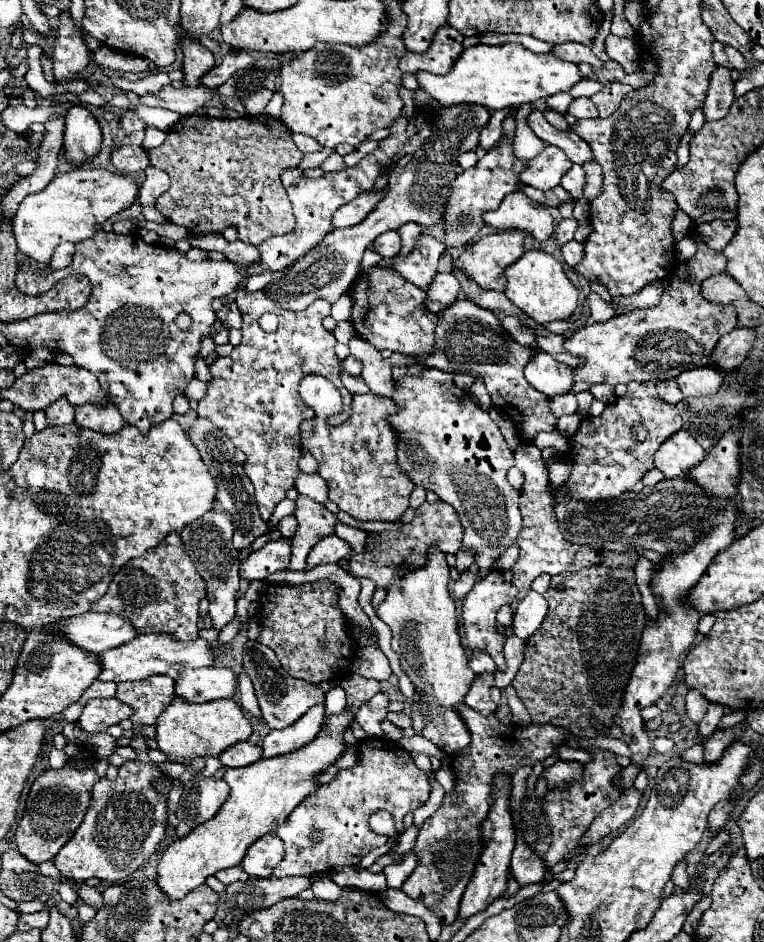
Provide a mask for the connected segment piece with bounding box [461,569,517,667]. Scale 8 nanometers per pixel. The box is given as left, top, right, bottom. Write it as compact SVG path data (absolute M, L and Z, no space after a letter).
M493 569L485 579L481 579L471 591L469 595L463 599L463 607L461 607L461 619L463 619L463 631L465 631L465 639L471 651L485 651L491 655L491 659L495 661L497 667L505 665L503 659L503 645L507 639L507 631L505 627L501 627L495 619L497 611L507 605L513 603L517 597L517 587L513 587L509 581L503 579L503 573Z

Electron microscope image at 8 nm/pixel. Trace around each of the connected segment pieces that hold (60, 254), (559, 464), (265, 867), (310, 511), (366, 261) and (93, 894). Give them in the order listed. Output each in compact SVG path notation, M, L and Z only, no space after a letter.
M67 243L67 245L57 247L57 253L53 255L53 261L49 263L49 271L57 271L57 269L67 267L67 265L69 265L69 261L71 261L73 251L75 251L75 247L73 247L73 245L69 245L69 243Z
M567 459L554 462L547 467L549 471L549 479L553 485L561 485L561 481L565 481L565 477L569 477L571 472L571 463Z
M267 833L249 847L241 867L251 877L269 877L273 875L273 869L283 855L283 841L275 833Z
M299 497L297 499L297 511L295 517L299 521L297 533L291 539L291 563L289 569L301 569L305 567L305 559L307 553L311 551L311 547L323 539L335 533L335 525L339 523L337 515L331 513L325 505L309 499L309 497Z
M371 248L366 249L361 261L361 268L363 271L369 271L369 269L377 265L381 259L382 257Z
M77 883L77 895L87 903L87 905L91 905L91 907L95 907L95 909L99 909L101 905L103 905L103 897L101 897L101 893L95 889L95 887L91 887L91 885L87 885L87 883Z

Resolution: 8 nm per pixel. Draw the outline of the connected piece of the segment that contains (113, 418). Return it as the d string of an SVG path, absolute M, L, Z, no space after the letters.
M103 403L103 405L79 405L75 409L75 423L99 433L117 433L123 425L125 419L121 417L121 413L117 413L117 409L111 403Z

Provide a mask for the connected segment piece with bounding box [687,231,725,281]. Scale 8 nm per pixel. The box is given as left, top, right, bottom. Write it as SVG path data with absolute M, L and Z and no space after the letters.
M689 231L689 235L697 241L697 255L687 263L689 265L689 271L691 271L691 277L693 279L707 279L709 275L715 275L715 273L721 273L725 271L725 257L721 253L715 253L713 249L709 249L699 237L695 231Z

